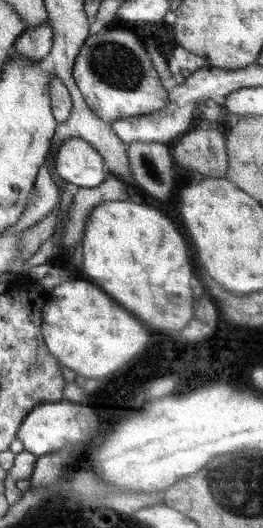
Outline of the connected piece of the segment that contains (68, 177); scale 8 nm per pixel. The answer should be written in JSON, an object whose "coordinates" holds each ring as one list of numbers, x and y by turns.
{"coordinates":[[76,137,60,144,55,154,55,168,60,178,74,189,96,188,108,176,102,155,88,141]]}

